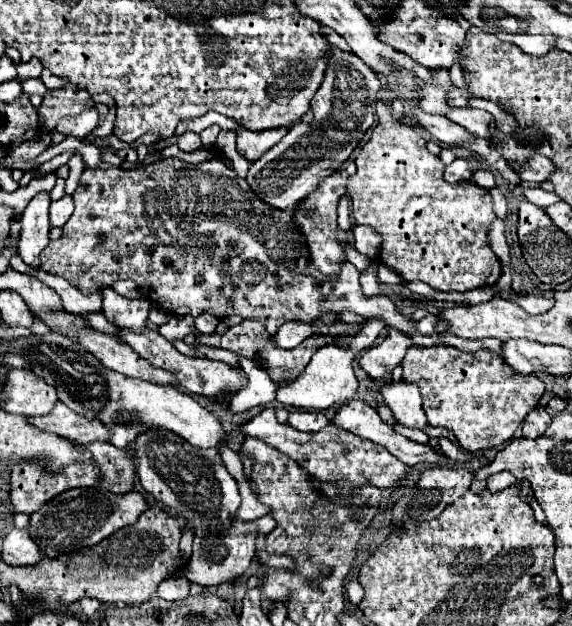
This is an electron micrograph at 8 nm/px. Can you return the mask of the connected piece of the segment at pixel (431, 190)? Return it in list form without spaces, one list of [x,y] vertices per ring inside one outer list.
[[[382,101],[376,103],[376,117],[378,125],[372,131],[370,141],[360,151],[360,157],[356,159],[358,171],[348,179],[346,189],[352,201],[352,211],[356,219],[354,223],[370,225],[382,235],[380,263],[398,271],[406,281],[420,279],[432,289],[446,293],[464,293],[476,287],[496,284],[502,267],[488,245],[488,227],[496,219],[488,189],[480,189],[472,181],[462,181],[454,185],[446,183],[442,177],[444,163],[440,161],[440,157],[428,153],[426,139],[420,137],[414,127],[396,121],[390,107],[386,107]]]

